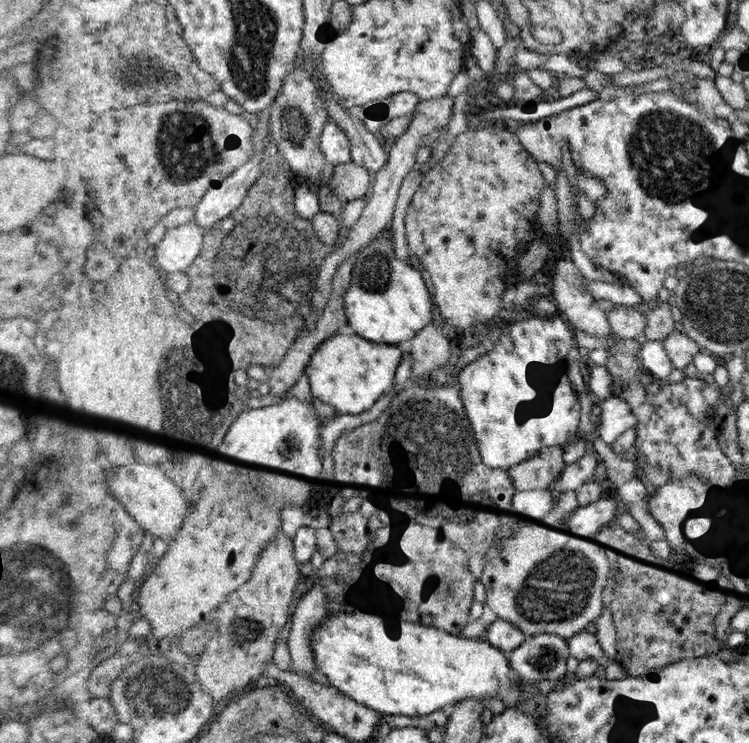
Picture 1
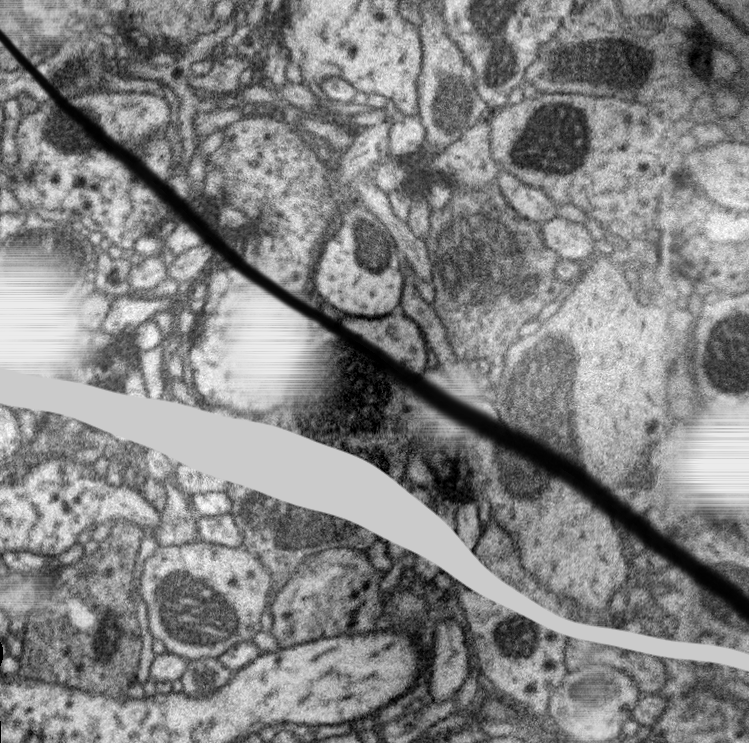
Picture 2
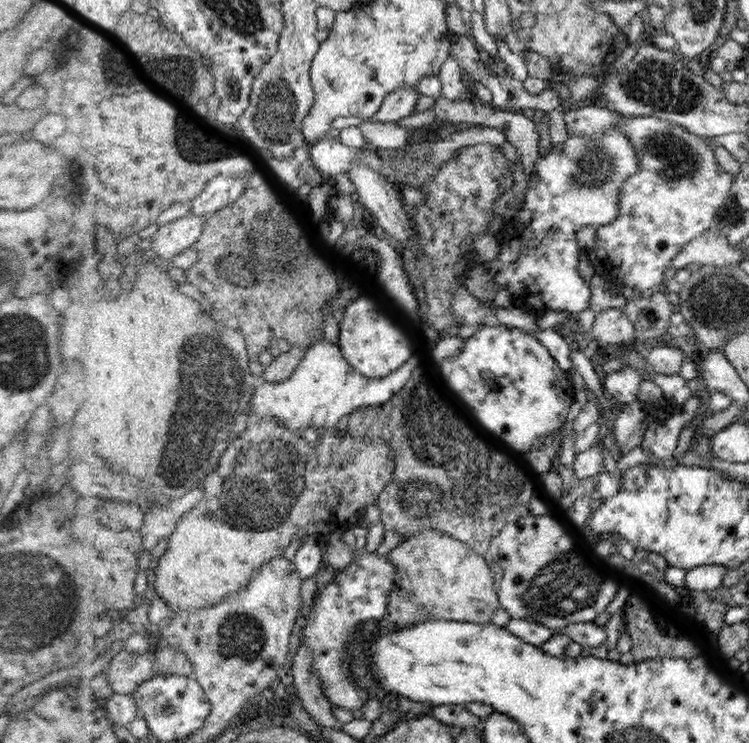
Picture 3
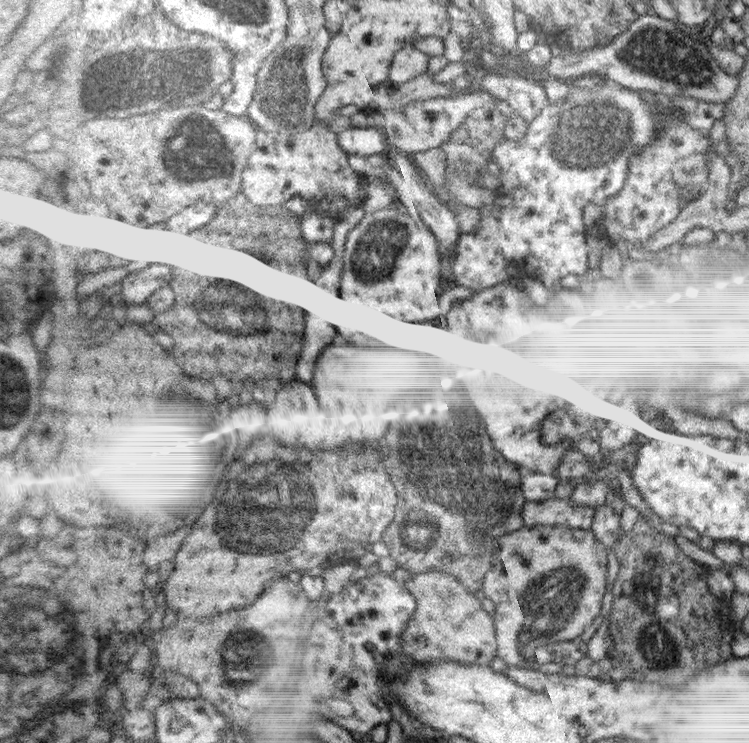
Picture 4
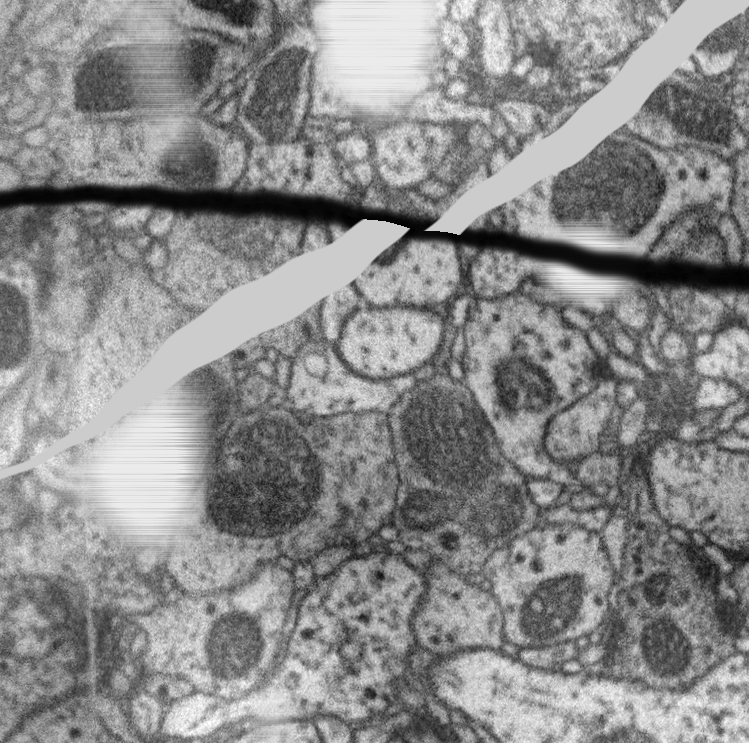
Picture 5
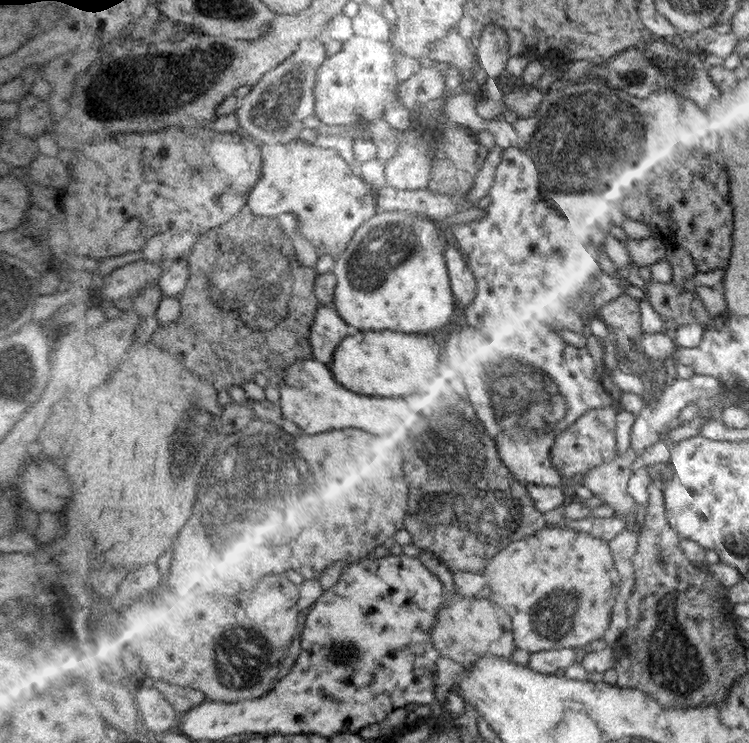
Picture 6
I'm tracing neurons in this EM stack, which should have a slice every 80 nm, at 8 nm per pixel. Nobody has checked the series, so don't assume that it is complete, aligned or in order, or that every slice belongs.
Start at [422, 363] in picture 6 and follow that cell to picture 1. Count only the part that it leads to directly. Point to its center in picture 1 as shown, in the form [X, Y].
[347, 374]

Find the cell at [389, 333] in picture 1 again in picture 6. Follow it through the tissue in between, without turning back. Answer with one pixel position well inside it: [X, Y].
[394, 277]

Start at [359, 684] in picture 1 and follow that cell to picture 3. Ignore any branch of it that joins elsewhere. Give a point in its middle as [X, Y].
[669, 737]

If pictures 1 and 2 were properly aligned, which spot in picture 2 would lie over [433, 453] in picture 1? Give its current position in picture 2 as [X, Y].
[335, 393]

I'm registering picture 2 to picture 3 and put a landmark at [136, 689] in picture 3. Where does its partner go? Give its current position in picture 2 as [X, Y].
[625, 687]

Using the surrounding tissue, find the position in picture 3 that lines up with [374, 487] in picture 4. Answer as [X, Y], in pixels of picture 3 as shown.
[378, 453]

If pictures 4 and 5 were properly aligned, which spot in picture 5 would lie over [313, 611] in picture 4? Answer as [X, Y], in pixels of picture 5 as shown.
[304, 594]

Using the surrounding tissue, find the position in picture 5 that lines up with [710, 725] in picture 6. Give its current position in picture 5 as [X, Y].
[700, 713]

